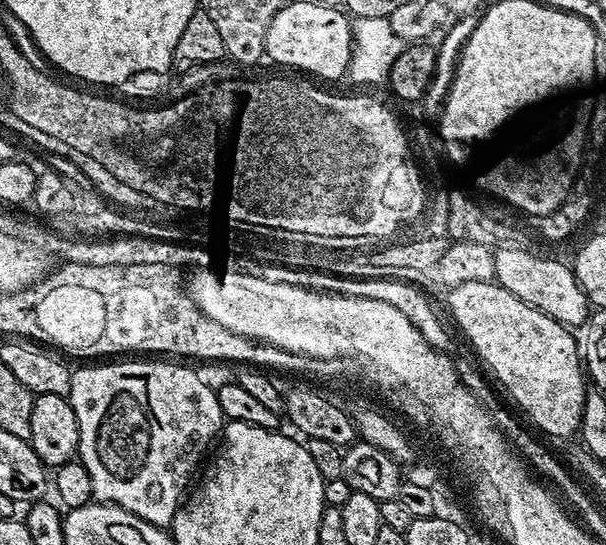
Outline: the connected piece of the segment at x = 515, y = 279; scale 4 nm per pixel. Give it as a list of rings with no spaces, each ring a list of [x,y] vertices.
[[[524,249],[495,250],[494,267],[495,282],[506,291],[518,295],[530,307],[540,309],[550,319],[569,327],[580,327],[590,316],[588,296],[582,291],[578,279],[572,274],[571,268],[560,261],[551,261],[548,257],[539,257],[536,253],[527,253]]]

